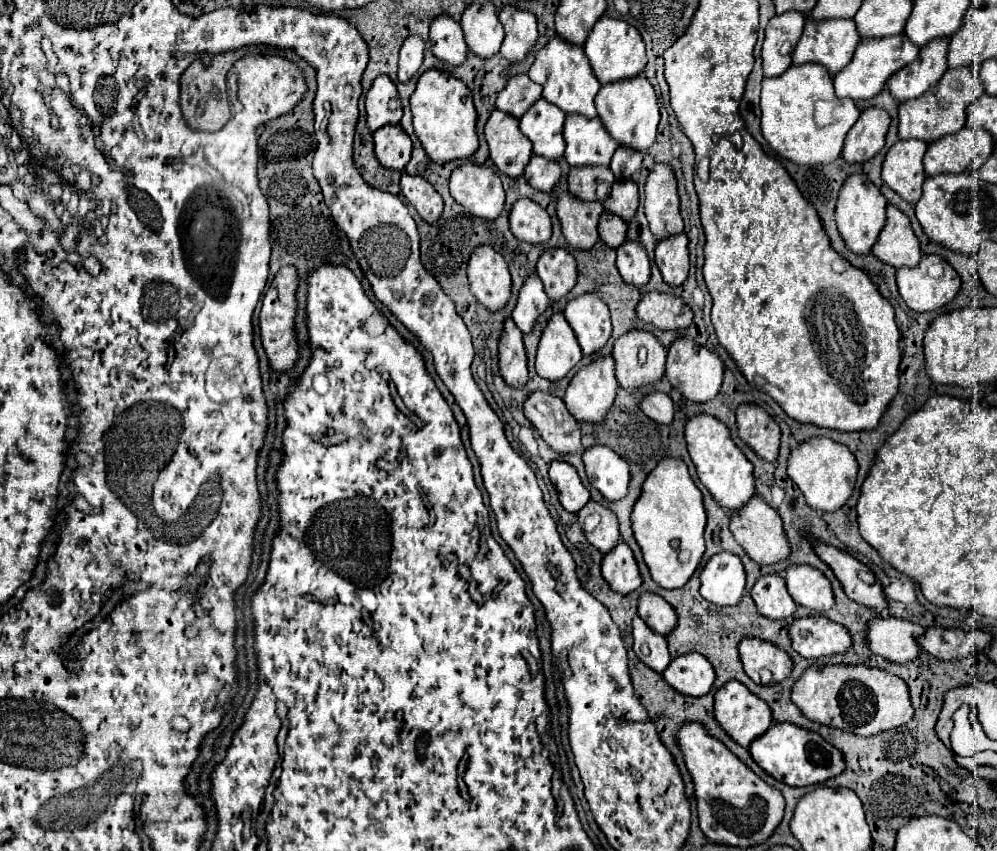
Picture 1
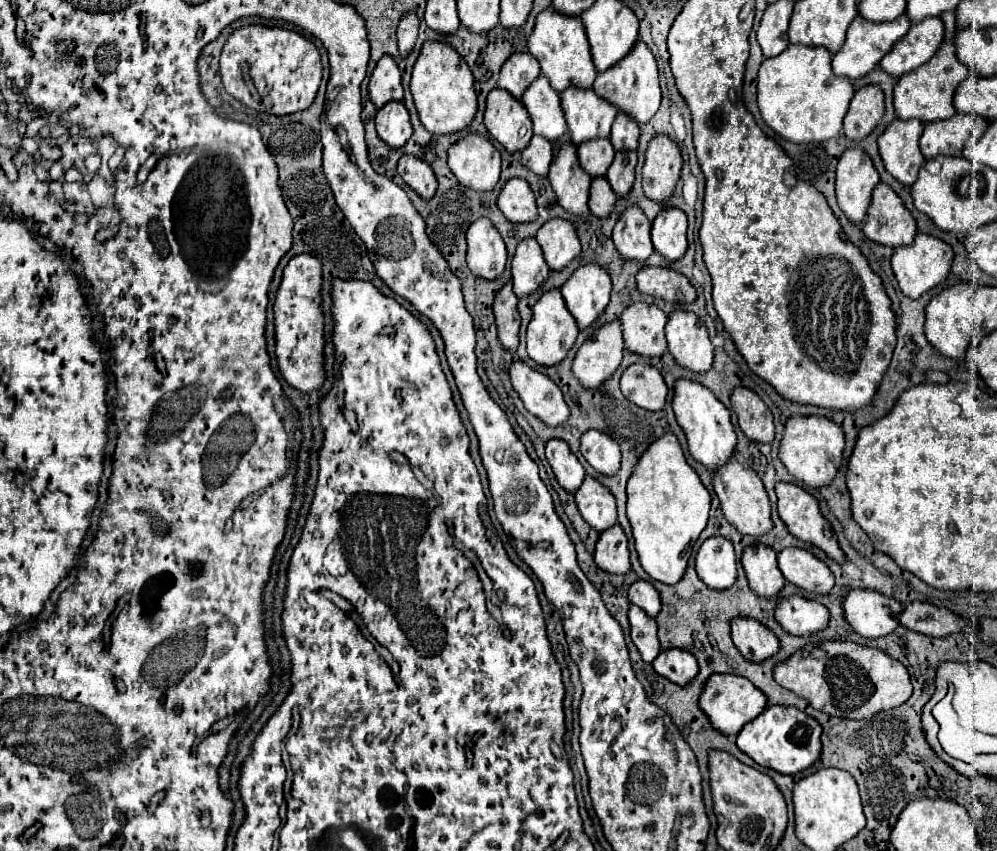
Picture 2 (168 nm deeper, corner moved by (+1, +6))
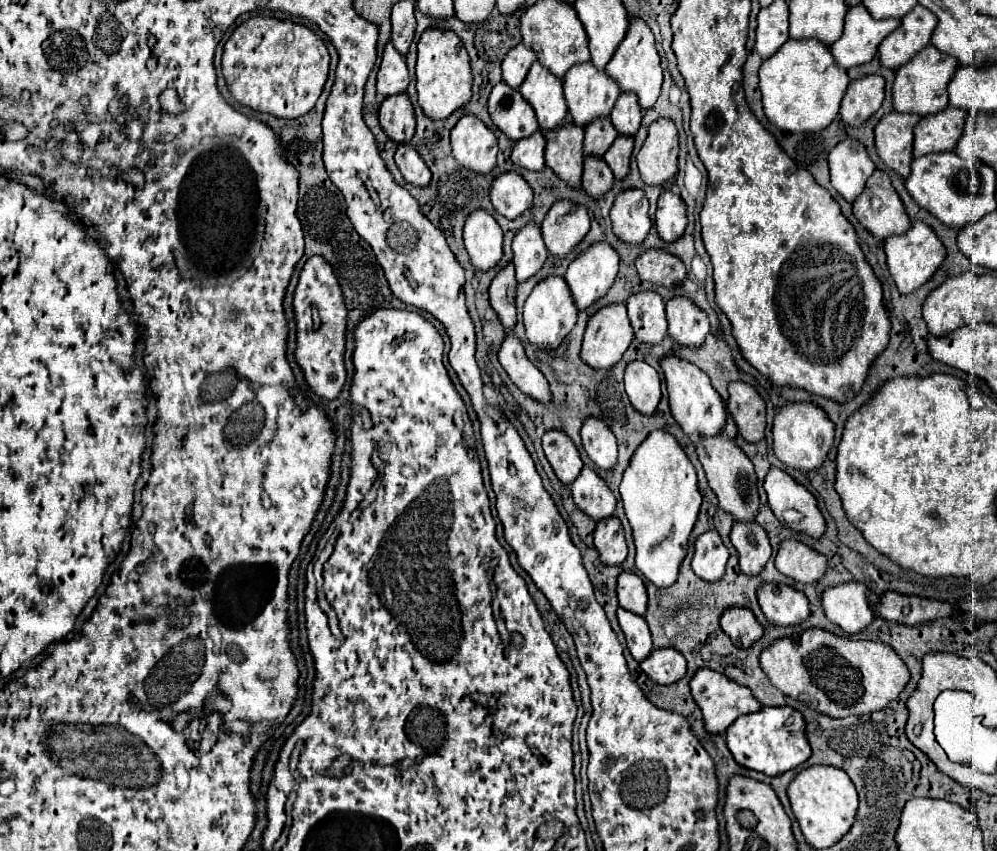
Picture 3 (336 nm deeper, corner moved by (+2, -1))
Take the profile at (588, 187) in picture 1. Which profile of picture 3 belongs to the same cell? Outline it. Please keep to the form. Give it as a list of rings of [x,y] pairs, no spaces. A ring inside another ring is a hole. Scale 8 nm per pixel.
[[[593,121],[589,129],[585,129],[585,143],[583,143],[583,153],[585,157],[603,157],[607,149],[613,145],[617,137],[617,131],[613,129],[611,121]]]

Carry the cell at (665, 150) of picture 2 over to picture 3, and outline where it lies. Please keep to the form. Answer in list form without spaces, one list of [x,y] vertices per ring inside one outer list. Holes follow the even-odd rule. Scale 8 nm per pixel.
[[[655,121],[637,155],[637,165],[645,185],[661,187],[677,175],[677,149],[677,129],[673,121]]]

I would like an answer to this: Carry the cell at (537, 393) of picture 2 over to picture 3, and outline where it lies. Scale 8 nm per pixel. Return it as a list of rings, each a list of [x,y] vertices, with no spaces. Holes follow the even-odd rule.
[[[513,331],[507,333],[501,349],[499,349],[499,363],[511,377],[511,381],[523,391],[529,399],[537,403],[549,403],[551,401],[551,389],[545,379],[545,375],[527,359],[523,345],[513,335]]]

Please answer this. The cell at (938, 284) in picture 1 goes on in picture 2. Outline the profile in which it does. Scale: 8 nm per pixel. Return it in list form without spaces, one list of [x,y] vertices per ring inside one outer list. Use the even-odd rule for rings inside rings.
[[[916,232],[916,238],[910,246],[894,248],[894,254],[892,254],[890,262],[892,262],[892,270],[894,270],[894,276],[898,280],[898,286],[900,286],[902,294],[908,296],[908,298],[918,298],[926,290],[934,288],[936,284],[940,284],[948,276],[952,258],[954,258],[954,252],[946,242],[942,242],[934,236],[928,236],[924,232]]]

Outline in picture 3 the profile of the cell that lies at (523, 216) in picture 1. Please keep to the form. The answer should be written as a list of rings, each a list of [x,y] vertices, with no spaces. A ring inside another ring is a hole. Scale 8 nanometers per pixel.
[[[509,171],[509,173],[495,177],[491,185],[491,203],[495,211],[501,213],[503,217],[517,219],[527,209],[531,209],[533,191],[519,173]]]

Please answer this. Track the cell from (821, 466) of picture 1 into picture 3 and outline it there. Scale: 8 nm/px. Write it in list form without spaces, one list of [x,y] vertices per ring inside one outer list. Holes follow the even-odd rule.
[[[795,403],[787,405],[779,411],[779,415],[773,421],[773,451],[775,457],[785,463],[791,469],[797,469],[801,473],[817,471],[823,467],[823,461],[827,459],[835,439],[835,425],[825,417],[825,411],[811,405],[811,403]]]

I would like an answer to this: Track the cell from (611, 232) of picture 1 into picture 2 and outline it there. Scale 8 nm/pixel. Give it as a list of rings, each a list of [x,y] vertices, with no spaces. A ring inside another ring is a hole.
[[[606,176],[602,178],[592,178],[592,186],[590,186],[590,212],[594,216],[608,216],[614,208],[616,202],[616,194],[610,186],[610,182],[606,180]]]

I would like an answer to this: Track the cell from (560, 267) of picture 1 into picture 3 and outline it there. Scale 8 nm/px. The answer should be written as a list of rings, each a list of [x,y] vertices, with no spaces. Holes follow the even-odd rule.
[[[557,201],[541,223],[545,247],[555,257],[567,257],[587,235],[589,215],[585,207],[573,209],[569,201]]]

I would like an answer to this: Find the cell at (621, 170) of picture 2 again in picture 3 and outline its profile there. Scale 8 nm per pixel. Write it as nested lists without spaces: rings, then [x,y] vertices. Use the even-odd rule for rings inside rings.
[[[617,137],[613,147],[605,153],[605,163],[609,165],[617,181],[625,179],[629,173],[631,151],[633,151],[633,137]]]

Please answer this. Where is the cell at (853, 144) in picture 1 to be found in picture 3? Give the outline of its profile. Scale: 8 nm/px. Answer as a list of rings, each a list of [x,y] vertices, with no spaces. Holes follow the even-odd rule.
[[[869,75],[849,83],[849,89],[841,101],[839,115],[845,125],[861,127],[883,103],[885,81],[879,75]]]

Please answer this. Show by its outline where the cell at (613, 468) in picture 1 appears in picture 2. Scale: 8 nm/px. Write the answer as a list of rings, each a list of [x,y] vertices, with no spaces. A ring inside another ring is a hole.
[[[588,430],[582,434],[580,452],[588,460],[588,464],[604,476],[612,476],[620,468],[618,444],[614,444],[612,438],[602,434],[600,430]]]

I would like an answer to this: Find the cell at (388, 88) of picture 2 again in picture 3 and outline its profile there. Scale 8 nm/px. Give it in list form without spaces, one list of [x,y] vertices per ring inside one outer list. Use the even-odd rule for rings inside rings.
[[[385,45],[383,61],[377,71],[377,93],[381,97],[401,95],[409,85],[409,73],[405,67],[405,59],[393,49],[393,45]]]

